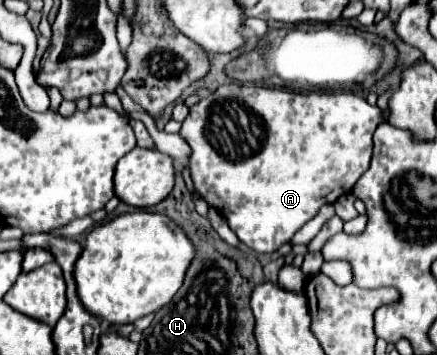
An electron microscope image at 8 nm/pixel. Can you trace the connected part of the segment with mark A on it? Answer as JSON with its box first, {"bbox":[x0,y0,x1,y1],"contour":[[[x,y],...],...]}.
{"bbox":[179,85,389,253],"contour":[[[221,85],[191,107],[179,135],[191,145],[191,179],[203,199],[217,209],[243,245],[257,253],[275,253],[317,211],[351,193],[355,181],[369,169],[373,133],[389,113],[369,105],[355,93],[311,92],[303,95],[286,89]]]}

